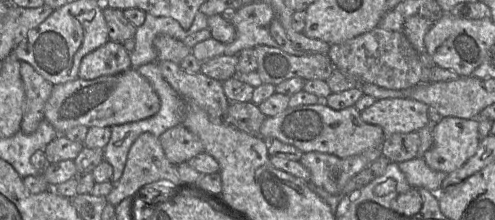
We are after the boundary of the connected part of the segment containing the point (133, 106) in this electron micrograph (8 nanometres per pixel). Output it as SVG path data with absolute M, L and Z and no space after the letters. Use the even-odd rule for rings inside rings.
M137 69L91 80L77 78L53 85L44 109L44 117L59 134L76 127L112 127L154 116L160 110L160 99L149 81Z

